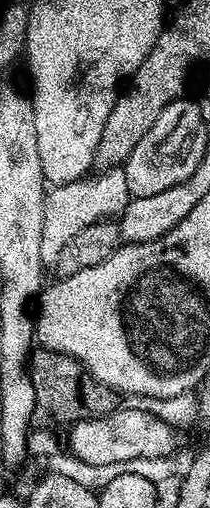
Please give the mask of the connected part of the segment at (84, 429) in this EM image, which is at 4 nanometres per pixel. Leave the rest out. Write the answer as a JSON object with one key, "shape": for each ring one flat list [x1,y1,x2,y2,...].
{"shape":[[136,406,120,407,107,416,95,420,78,420,70,425,71,447,69,452,81,462,93,466,109,462,128,462,130,459,164,459,175,448,176,429,151,412,143,412]]}

